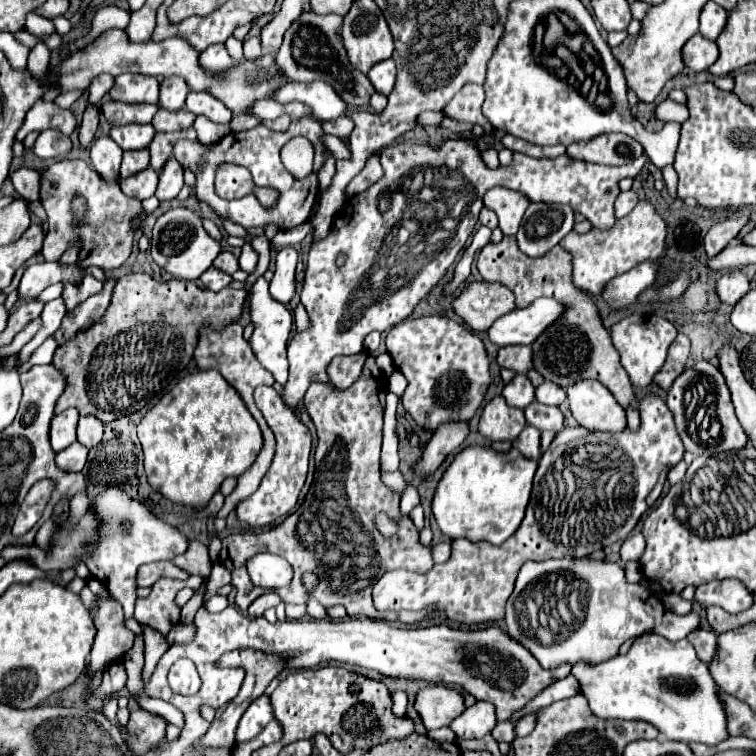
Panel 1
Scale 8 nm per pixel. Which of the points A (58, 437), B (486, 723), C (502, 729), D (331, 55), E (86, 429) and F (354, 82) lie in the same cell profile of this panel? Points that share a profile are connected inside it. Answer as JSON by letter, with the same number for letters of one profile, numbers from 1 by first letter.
{"A":1,"B":2,"C":3,"D":4,"E":5,"F":4}

